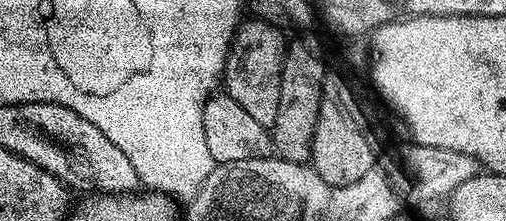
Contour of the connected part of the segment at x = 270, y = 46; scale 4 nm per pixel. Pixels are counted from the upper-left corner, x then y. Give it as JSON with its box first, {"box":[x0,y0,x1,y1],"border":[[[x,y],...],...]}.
{"box":[225,19,288,126],"border":[[[247,19],[239,24],[226,56],[225,95],[240,102],[240,106],[244,106],[244,110],[248,110],[256,122],[267,126],[276,122],[276,110],[280,110],[280,74],[288,43],[287,37],[282,36],[285,36],[283,29],[267,20]]]}

